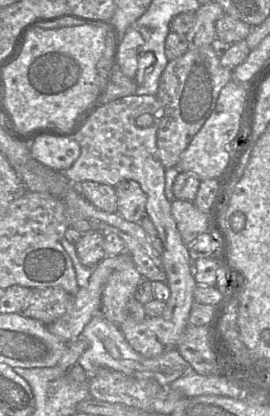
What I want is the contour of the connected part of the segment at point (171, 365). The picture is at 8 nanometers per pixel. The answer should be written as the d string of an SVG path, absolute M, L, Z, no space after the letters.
M100 313L87 323L80 337L87 340L88 347L79 357L78 363L90 375L100 368L108 368L127 376L152 378L168 387L171 382L193 370L177 349L153 358L144 357L130 346L119 327L108 322Z

